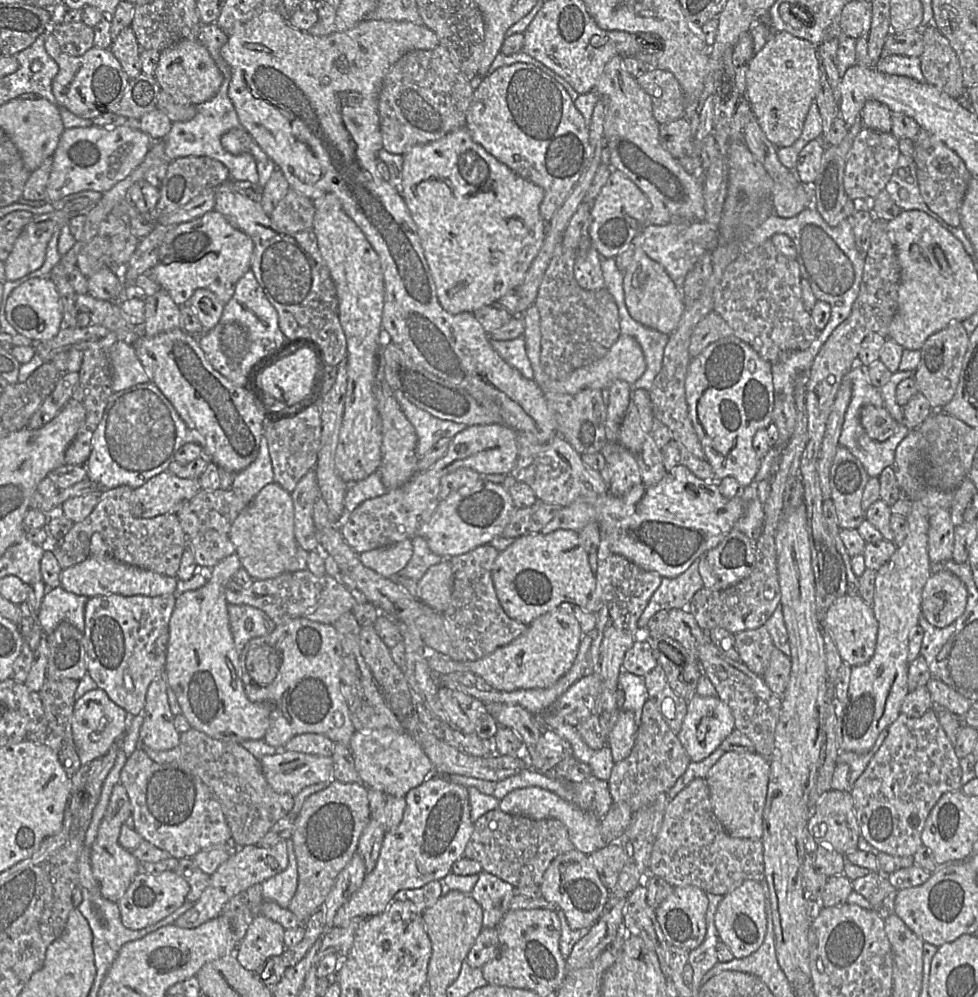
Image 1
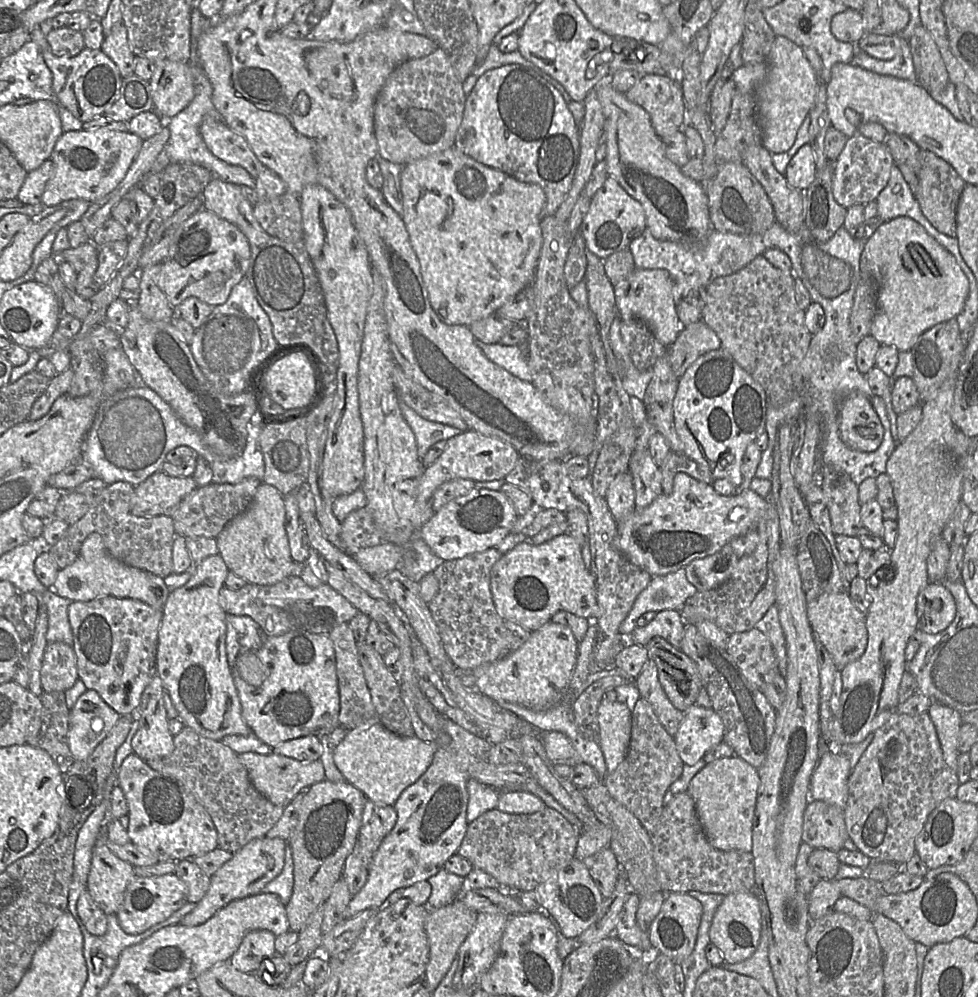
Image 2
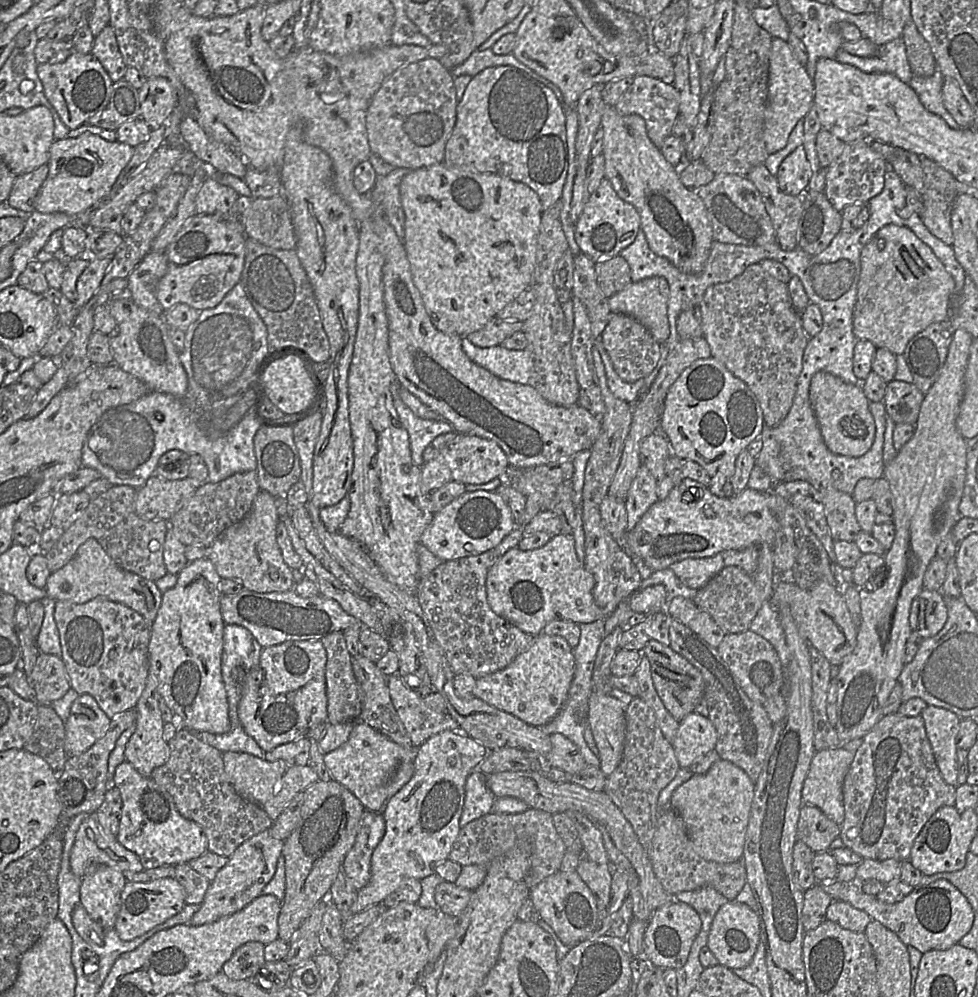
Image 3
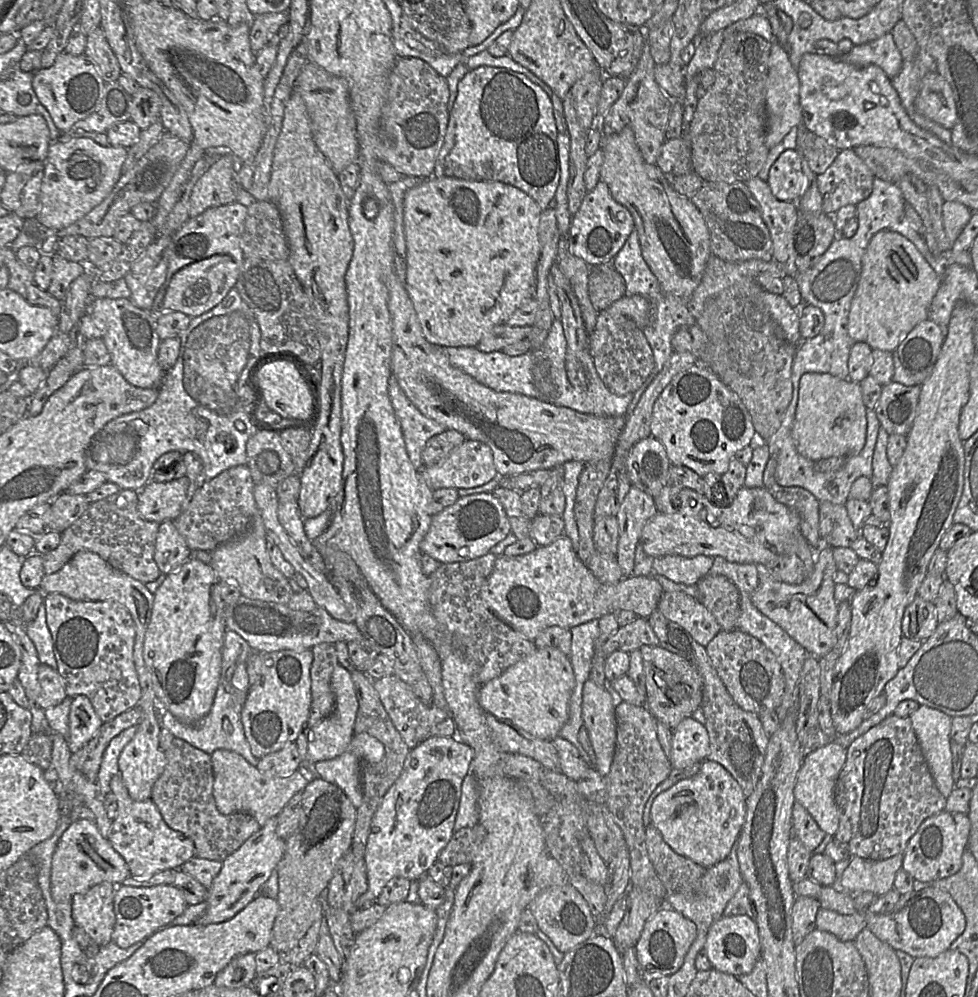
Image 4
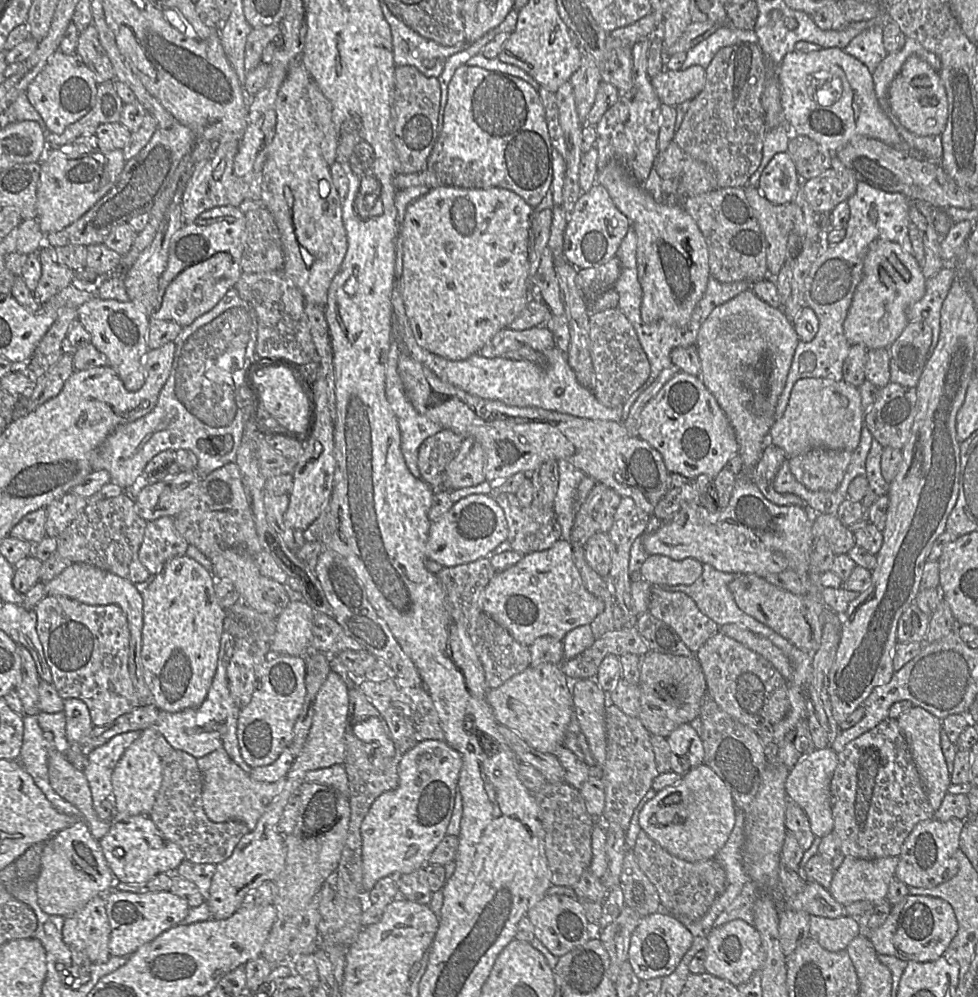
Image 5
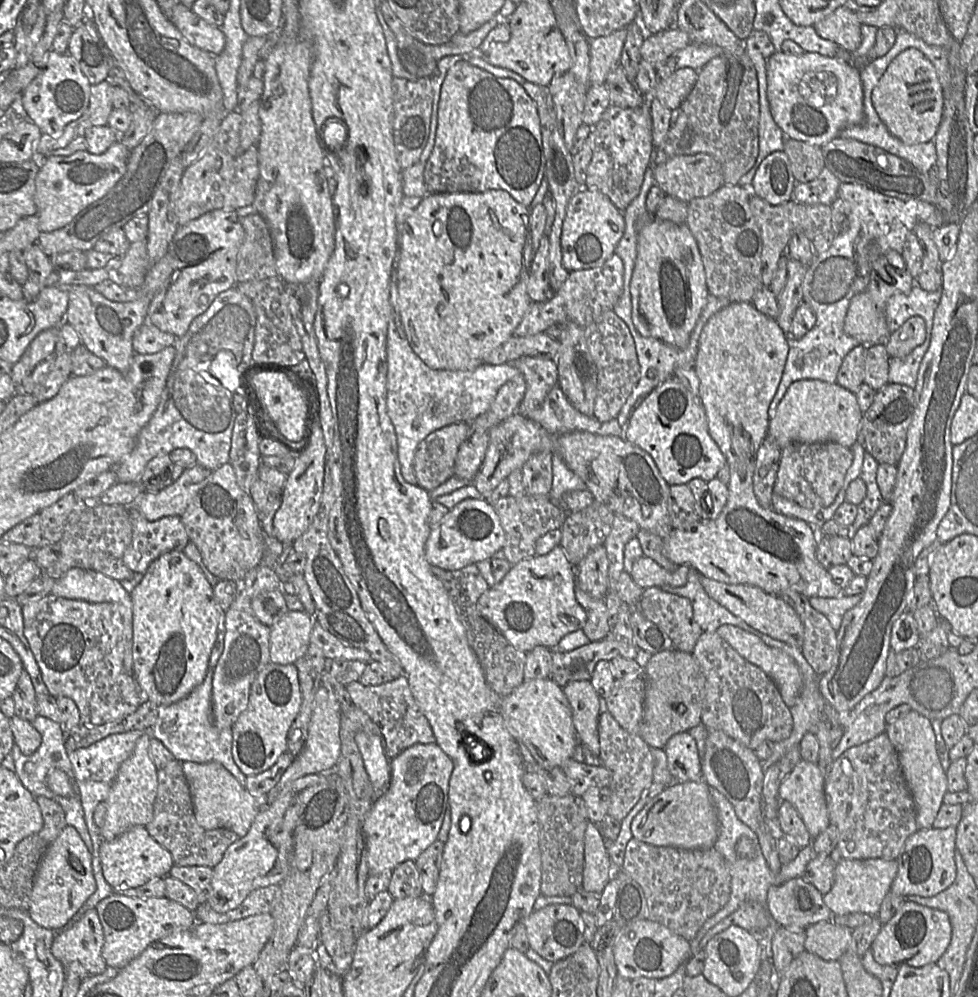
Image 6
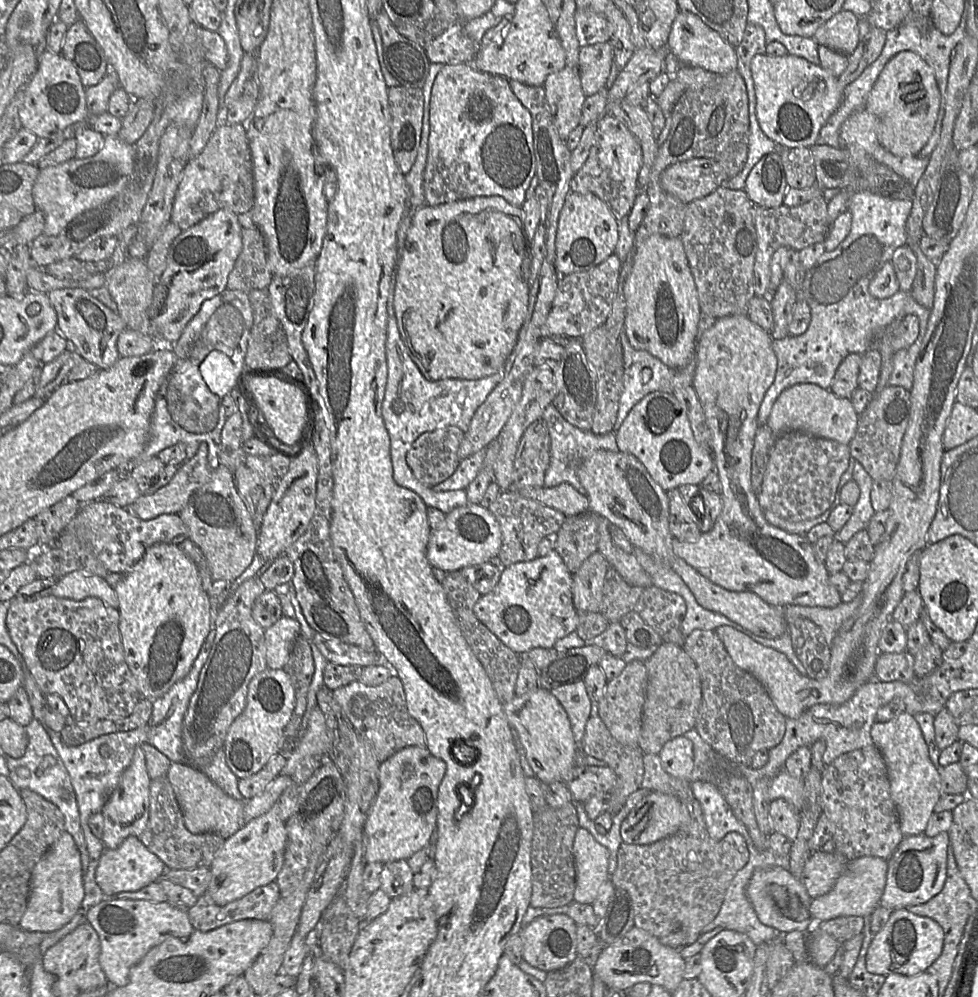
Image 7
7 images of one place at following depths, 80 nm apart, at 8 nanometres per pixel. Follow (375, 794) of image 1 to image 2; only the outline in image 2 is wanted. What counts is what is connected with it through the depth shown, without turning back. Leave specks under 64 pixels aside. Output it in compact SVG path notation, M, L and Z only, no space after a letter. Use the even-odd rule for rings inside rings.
M367 800L358 834L358 844L369 851L370 860L396 821L397 812L393 805L377 804Z

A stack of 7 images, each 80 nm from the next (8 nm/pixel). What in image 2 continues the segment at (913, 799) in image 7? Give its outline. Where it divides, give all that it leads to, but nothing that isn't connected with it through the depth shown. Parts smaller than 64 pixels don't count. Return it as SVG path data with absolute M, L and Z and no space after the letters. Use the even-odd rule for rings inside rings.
M932 702L927 713L929 714L937 732L946 764L955 772L958 770L957 742L962 715L948 706Z

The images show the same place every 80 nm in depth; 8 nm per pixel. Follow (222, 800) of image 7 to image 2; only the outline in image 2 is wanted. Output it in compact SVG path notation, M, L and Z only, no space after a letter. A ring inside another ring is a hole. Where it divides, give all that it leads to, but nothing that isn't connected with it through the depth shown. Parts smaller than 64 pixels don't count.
M254 752L239 754L249 779L258 792L273 804L286 807L299 792L304 792L311 785L325 780L325 771L321 761L300 762L279 754L262 755Z

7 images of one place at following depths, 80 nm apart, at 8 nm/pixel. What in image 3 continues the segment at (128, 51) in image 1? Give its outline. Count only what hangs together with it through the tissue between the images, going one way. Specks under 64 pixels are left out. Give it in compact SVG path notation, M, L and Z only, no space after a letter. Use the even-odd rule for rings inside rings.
M106 26L95 36L91 54L99 60L113 82L123 79L128 66L123 60L115 31L111 26Z

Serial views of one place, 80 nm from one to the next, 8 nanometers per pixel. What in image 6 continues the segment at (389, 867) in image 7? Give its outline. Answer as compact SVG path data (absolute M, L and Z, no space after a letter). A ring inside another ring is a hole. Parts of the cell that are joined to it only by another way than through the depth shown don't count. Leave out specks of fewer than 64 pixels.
M404 861L392 870L387 891L394 899L424 895L420 880L420 871L414 861Z

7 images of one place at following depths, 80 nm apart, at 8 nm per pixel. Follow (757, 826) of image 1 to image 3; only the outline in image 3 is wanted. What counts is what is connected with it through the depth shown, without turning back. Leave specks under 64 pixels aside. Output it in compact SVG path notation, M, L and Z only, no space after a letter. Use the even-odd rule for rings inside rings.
M719 759L703 774L695 774L672 794L669 804L684 820L688 838L695 852L705 860L731 863L742 859L755 783L748 774L728 760Z

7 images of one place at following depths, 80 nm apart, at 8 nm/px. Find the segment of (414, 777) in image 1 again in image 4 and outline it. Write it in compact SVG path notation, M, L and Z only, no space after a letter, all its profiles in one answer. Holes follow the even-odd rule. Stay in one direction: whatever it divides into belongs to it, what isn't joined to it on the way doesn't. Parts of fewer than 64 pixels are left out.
M366 732L354 733L348 748L339 756L314 764L317 776L336 784L357 808L363 799L362 764L376 764L385 753L382 742Z

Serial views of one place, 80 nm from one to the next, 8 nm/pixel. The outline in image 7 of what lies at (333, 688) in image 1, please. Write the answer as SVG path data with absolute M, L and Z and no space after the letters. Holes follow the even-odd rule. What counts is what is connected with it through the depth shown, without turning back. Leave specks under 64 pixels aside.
M266 668L249 683L246 706L228 729L226 763L240 780L259 772L283 748L285 729L295 708L295 690L285 670Z

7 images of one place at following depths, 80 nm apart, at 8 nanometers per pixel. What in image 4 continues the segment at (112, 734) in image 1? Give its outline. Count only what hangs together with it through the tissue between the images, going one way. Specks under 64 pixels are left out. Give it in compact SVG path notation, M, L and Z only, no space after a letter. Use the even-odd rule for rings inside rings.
M84 695L75 696L69 712L67 735L69 750L73 753L82 748L92 739L102 724L89 698Z

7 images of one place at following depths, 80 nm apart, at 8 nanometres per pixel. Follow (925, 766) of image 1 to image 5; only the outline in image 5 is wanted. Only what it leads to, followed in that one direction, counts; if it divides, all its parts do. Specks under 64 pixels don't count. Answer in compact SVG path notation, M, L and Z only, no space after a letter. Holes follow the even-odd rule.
M889 717L838 753L830 795L842 855L860 859L899 856L913 828L935 813L897 719Z

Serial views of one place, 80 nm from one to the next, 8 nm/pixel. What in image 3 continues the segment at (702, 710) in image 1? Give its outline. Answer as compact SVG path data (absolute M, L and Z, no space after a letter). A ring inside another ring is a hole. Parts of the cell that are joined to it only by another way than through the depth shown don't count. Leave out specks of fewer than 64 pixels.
M694 711L679 722L672 745L681 768L688 768L696 759L715 748L717 731L707 716Z

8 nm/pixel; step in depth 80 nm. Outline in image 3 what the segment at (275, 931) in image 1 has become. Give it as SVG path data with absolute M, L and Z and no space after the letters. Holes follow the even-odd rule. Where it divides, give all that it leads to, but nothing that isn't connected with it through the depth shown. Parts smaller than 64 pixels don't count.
M257 941L243 944L236 949L221 971L233 980L253 979L266 962L264 958L265 946Z

